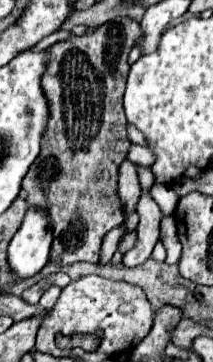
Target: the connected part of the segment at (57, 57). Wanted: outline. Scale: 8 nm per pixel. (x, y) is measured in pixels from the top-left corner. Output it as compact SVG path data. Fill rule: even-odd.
M122 17L120 21L110 21L96 27L92 33L82 37L72 35L66 41L50 45L46 51L50 55L46 71L40 79L44 95L48 99L48 123L44 139L40 143L40 155L32 163L30 171L22 181L22 191L30 207L48 211L52 223L52 249L50 261L60 265L72 265L76 261L98 263L102 237L116 225L122 223L122 205L116 195L118 167L126 159L130 141L126 137L126 115L122 109L122 95L128 75L128 53L140 35L140 25L134 19Z

